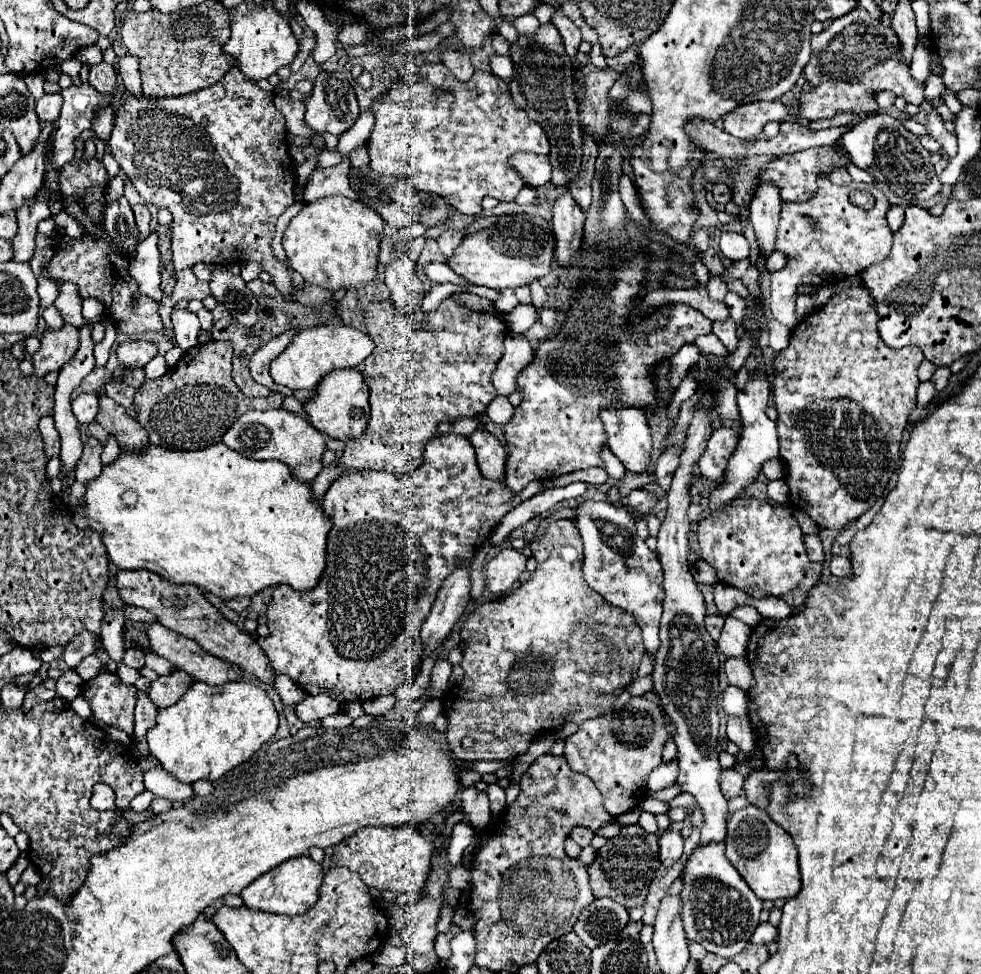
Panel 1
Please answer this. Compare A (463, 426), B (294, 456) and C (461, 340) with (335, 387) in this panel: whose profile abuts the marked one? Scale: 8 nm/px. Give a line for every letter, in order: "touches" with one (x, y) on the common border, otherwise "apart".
A: apart
B: touches (316, 429)
C: touches (369, 405)

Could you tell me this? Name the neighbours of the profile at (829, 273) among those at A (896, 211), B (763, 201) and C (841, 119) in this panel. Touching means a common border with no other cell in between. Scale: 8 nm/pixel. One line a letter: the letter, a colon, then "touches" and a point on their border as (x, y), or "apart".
A: touches (887, 220)
B: touches (777, 226)
C: apart

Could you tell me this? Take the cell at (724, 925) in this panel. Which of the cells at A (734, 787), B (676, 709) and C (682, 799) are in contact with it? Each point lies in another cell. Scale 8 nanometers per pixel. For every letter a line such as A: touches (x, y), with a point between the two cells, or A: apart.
A: apart
B: touches (712, 841)
C: apart

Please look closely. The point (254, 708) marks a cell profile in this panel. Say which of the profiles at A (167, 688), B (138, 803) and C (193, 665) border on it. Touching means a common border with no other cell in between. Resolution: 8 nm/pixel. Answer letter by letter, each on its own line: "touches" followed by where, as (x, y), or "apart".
A: touches (178, 699)
B: apart
C: touches (217, 684)

